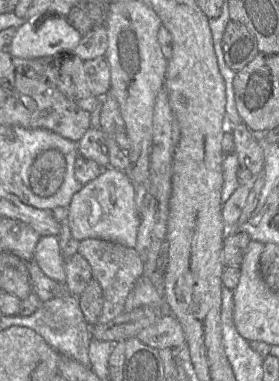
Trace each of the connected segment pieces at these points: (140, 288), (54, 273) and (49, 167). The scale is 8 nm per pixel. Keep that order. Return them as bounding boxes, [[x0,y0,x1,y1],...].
[[124,269,173,315],[34,236,66,283],[30,149,65,197]]

